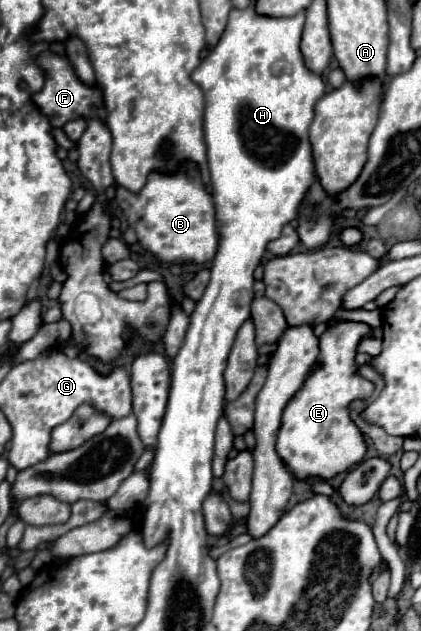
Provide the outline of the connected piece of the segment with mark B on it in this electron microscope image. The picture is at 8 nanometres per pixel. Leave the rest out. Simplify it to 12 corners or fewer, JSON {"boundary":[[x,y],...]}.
{"boundary":[[195,163],[115,205],[165,263],[209,263],[215,203]]}

